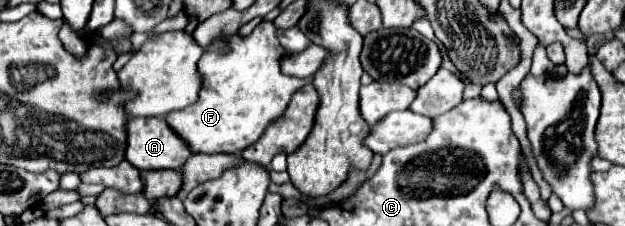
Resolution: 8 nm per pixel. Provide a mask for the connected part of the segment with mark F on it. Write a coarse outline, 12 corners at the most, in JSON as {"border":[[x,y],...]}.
{"border":[[260,22],[198,60],[198,100],[166,116],[194,154],[240,154],[312,78],[284,76],[296,26]]}

